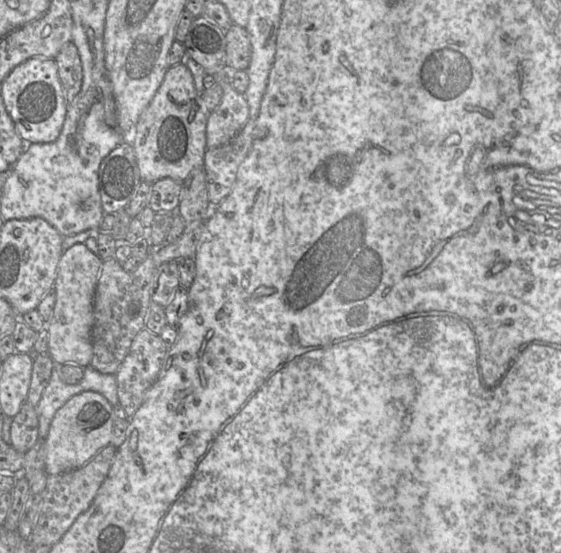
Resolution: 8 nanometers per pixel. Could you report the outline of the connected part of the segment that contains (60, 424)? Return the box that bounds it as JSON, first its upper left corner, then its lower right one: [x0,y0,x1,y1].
[44,391,113,476]

